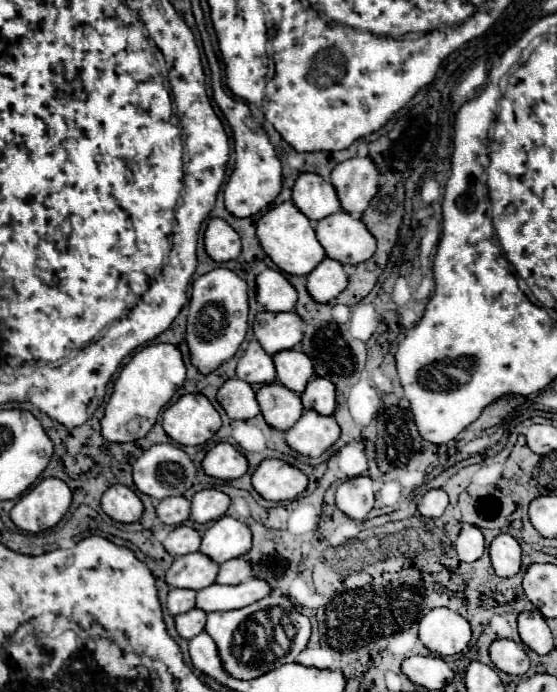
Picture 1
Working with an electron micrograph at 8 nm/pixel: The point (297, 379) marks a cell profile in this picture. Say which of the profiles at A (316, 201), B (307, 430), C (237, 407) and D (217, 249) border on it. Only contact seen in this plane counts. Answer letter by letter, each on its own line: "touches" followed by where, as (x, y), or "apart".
A: apart
B: apart
C: apart
D: apart

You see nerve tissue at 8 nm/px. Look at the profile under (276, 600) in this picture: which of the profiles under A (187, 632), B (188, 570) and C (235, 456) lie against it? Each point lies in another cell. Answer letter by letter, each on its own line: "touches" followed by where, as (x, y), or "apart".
A: touches (205, 621)
B: apart
C: apart

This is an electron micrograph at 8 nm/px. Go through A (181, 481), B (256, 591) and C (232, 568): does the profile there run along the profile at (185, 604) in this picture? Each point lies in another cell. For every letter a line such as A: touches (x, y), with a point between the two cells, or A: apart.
A: apart
B: touches (195, 598)
C: apart

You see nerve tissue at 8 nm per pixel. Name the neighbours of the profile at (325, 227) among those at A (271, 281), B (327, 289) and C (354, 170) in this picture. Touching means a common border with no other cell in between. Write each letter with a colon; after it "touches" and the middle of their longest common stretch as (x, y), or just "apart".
A: apart
B: touches (336, 260)
C: touches (350, 213)

